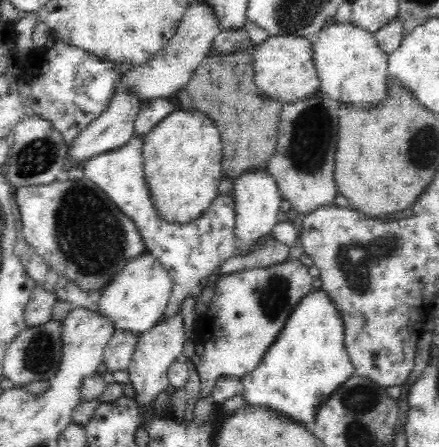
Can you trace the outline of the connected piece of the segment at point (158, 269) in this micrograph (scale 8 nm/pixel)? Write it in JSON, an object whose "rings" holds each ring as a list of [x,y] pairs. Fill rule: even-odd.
{"rings":[[[151,253],[127,262],[124,270],[103,288],[98,301],[100,312],[113,321],[114,328],[139,336],[154,327],[163,317],[173,288],[168,271]]]}

